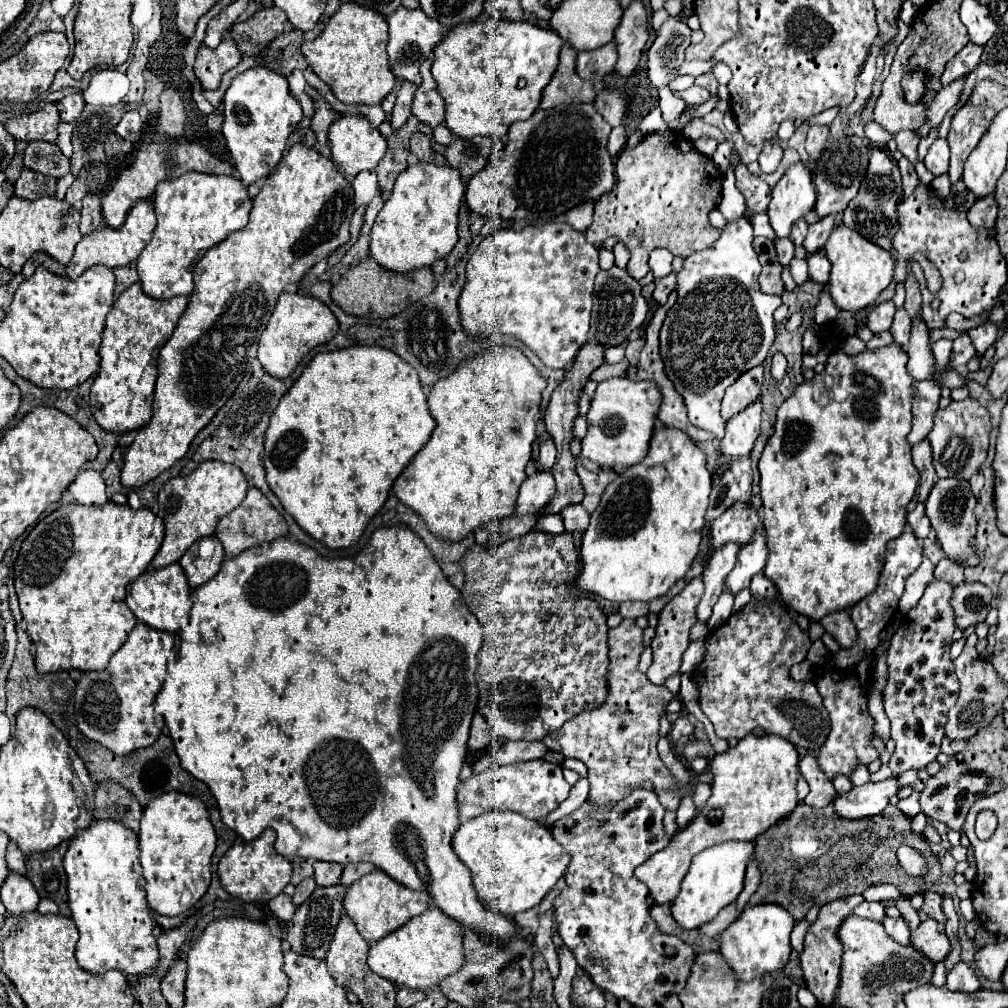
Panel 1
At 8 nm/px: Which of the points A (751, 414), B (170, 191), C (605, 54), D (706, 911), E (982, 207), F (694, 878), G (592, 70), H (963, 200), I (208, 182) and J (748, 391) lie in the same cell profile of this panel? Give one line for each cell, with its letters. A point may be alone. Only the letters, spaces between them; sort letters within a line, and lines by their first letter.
A
B I
C G
D F
E
H
J

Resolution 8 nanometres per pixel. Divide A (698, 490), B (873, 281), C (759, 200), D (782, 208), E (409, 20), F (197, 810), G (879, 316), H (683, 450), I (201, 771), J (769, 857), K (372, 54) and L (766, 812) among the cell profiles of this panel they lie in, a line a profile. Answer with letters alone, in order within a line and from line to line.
A H
B
C
D
E
F
G
I
J
K
L

